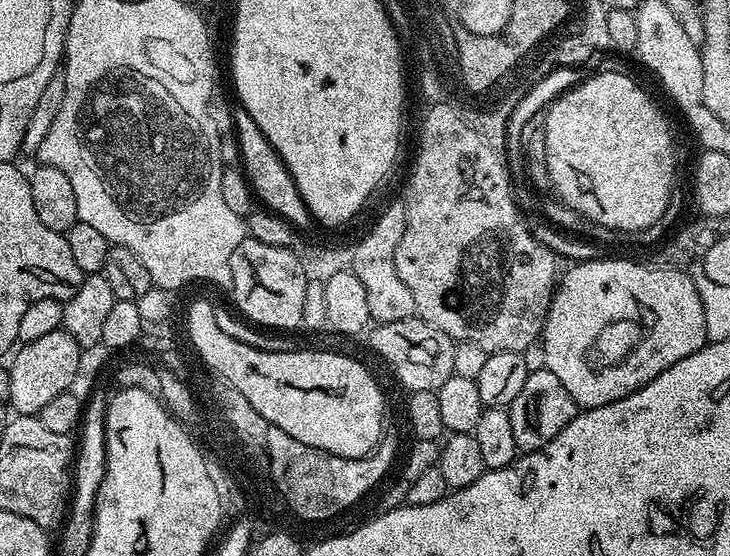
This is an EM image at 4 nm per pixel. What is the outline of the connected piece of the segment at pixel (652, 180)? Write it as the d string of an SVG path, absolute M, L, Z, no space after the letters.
M597 71L596 76L589 80L581 82L577 88L572 88L568 93L560 94L552 100L547 109L545 118L545 162L549 170L551 187L556 187L555 194L558 200L567 208L572 208L578 215L592 221L595 224L601 224L602 227L608 227L619 234L633 234L646 227L652 227L663 216L667 204L671 200L671 194L674 187L672 179L676 176L676 156L672 153L672 132L668 129L668 124L664 121L662 113L656 109L656 104L631 80L628 72L624 73L606 73Z

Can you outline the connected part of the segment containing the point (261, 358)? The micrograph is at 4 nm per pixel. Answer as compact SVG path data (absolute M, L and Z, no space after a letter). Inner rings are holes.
M192 304L188 308L188 325L186 332L191 334L193 338L200 344L200 353L209 360L220 372L224 372L224 377L232 380L232 385L242 390L242 394L246 397L247 402L265 419L265 421L278 430L286 430L286 434L290 434L290 438L298 438L298 442L306 442L306 446L314 446L323 452L329 452L335 456L342 458L354 458L361 460L363 456L371 455L373 449L378 445L380 437L385 435L384 428L384 396L380 393L380 388L376 385L376 380L359 364L356 360L351 360L348 354L338 351L317 351L299 350L293 352L263 352L262 349L255 349L254 346L248 346L245 342L236 341L234 338L226 334L225 331L218 328L218 323L212 318L212 304Z

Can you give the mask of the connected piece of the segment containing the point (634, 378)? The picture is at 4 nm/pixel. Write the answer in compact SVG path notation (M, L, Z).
M588 260L585 264L582 263L573 263L569 267L573 268L565 276L563 273L559 277L556 291L552 294L552 305L548 307L548 316L544 319L542 333L543 367L548 368L550 374L558 377L558 382L562 382L562 386L566 386L566 394L570 394L570 398L574 398L574 402L581 409L601 408L627 396L633 396L639 388L646 386L654 378L658 378L658 374L670 370L670 366L674 366L674 362L682 362L682 358L686 358L704 347L708 335L706 334L706 318L702 318L702 298L698 298L698 290L687 271L663 266L651 268L648 264L635 264L632 260Z

